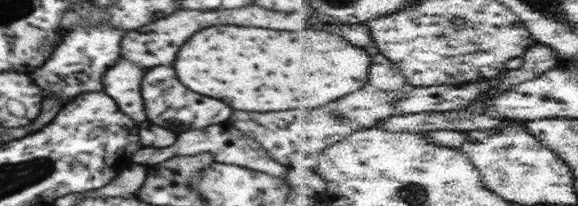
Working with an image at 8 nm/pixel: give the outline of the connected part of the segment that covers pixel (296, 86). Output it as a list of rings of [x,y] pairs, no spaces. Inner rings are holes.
[[[208,27],[180,47],[174,69],[194,93],[224,101],[238,111],[284,111],[300,107],[322,107],[371,84],[374,59],[370,52],[354,47],[346,37],[328,31],[268,31],[256,27]]]

